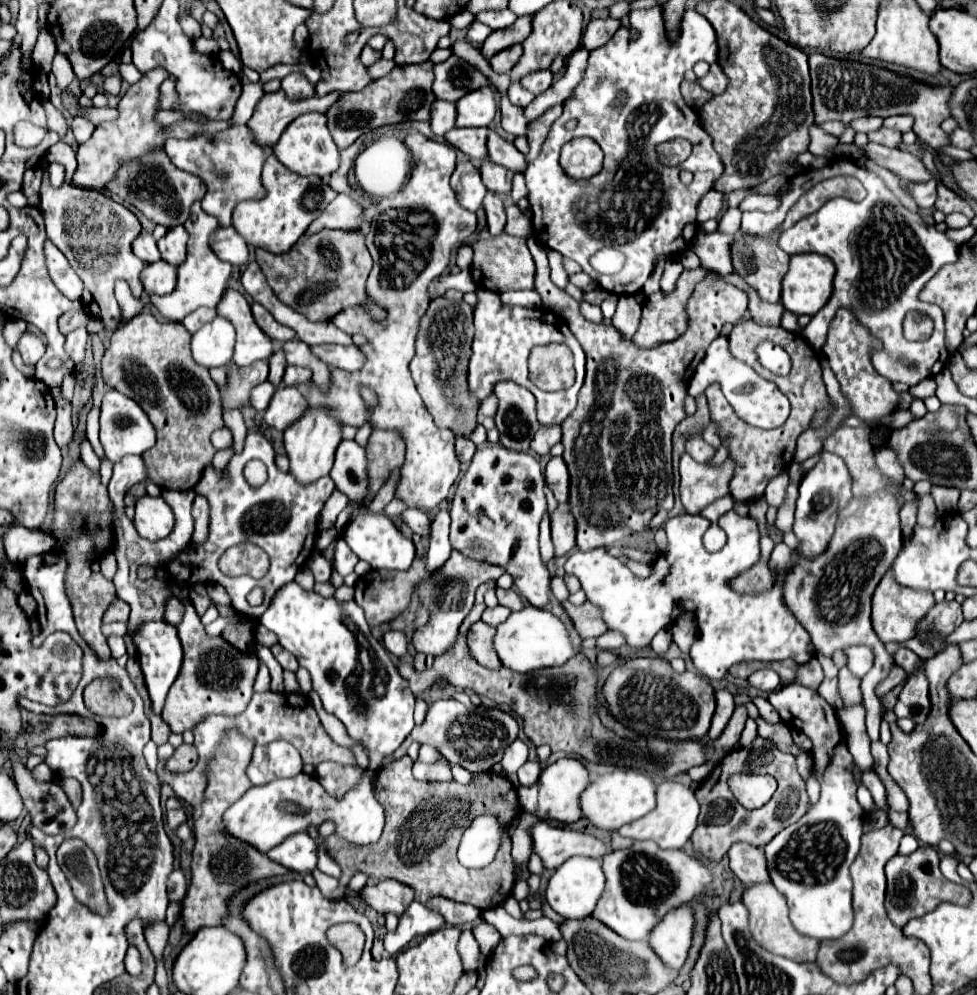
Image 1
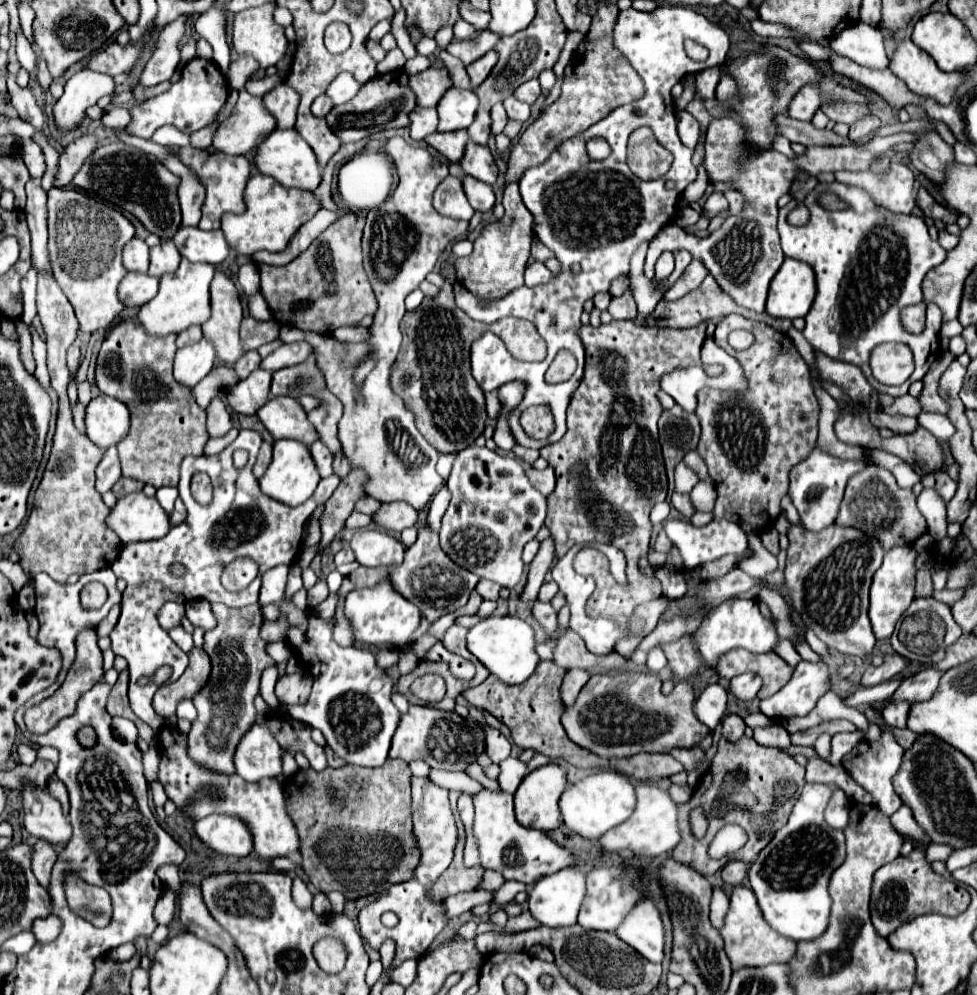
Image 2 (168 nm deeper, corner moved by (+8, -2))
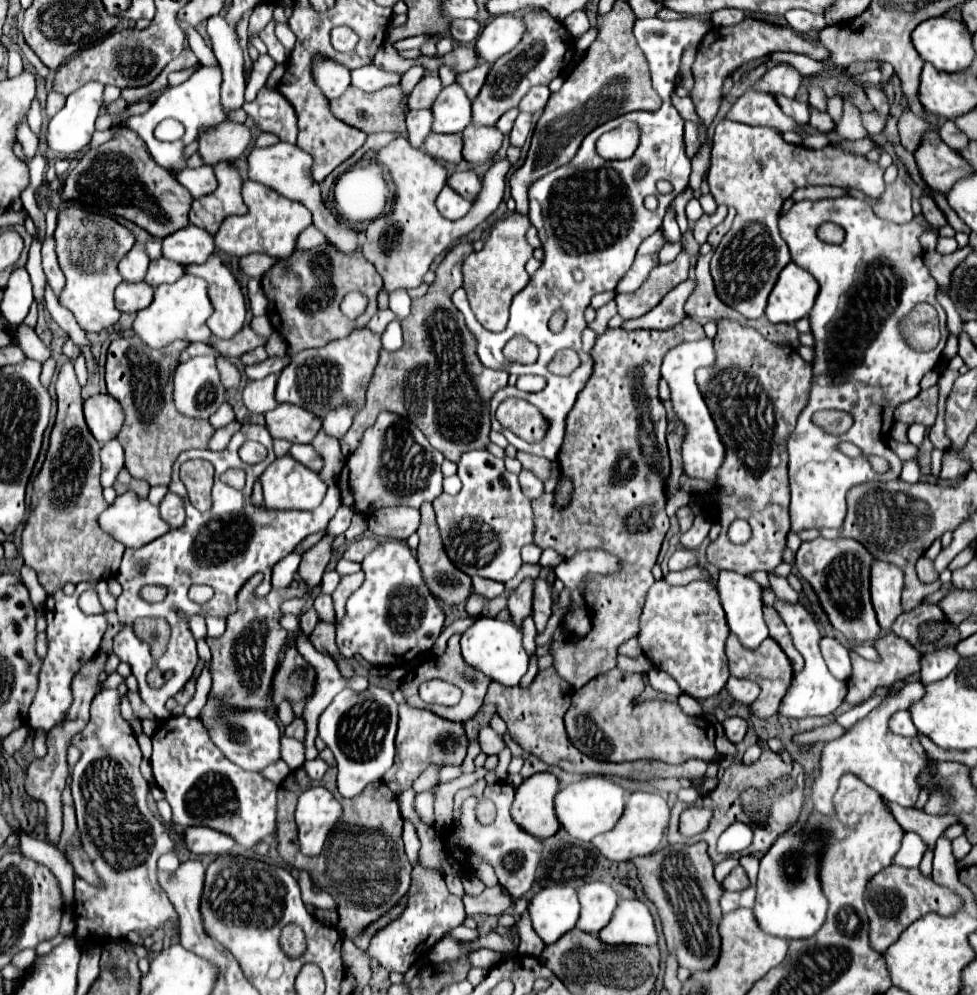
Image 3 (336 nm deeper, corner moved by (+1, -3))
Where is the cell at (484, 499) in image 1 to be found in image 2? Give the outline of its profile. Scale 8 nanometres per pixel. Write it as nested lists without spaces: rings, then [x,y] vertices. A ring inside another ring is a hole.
[[[473,445],[455,455],[447,487],[453,497],[441,521],[441,549],[477,577],[515,587],[525,569],[521,551],[535,539],[547,513],[545,497],[527,481],[523,463]]]

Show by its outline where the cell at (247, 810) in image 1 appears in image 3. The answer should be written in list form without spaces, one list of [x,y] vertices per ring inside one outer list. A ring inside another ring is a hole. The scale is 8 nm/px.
[[[192,826],[186,828],[184,840],[188,850],[194,854],[214,854],[214,856],[228,856],[236,848],[236,840],[206,826]]]

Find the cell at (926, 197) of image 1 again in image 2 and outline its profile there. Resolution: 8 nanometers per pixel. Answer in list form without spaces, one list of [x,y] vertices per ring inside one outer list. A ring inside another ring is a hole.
[[[891,163],[889,171],[883,175],[877,175],[877,173],[835,173],[835,179],[845,183],[845,185],[857,185],[857,187],[865,189],[871,195],[871,199],[887,211],[911,213],[915,207],[915,193],[913,193],[915,177],[913,177],[911,169],[903,163]]]

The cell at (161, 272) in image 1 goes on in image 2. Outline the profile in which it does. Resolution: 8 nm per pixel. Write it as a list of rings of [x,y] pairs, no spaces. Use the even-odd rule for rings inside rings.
[[[127,273],[119,283],[119,299],[125,307],[141,307],[151,297],[155,297],[159,287],[159,279],[143,273]]]

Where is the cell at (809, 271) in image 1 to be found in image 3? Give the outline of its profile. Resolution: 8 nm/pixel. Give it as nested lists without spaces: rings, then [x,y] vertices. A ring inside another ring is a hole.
[[[790,262],[770,292],[766,318],[770,322],[798,322],[806,318],[814,306],[818,294],[816,278],[800,268],[798,264]]]

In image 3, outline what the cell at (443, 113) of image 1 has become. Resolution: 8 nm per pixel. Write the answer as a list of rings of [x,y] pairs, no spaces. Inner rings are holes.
[[[408,110],[406,124],[408,124],[408,140],[414,148],[420,148],[426,136],[432,132],[430,124],[434,122],[430,110]]]

